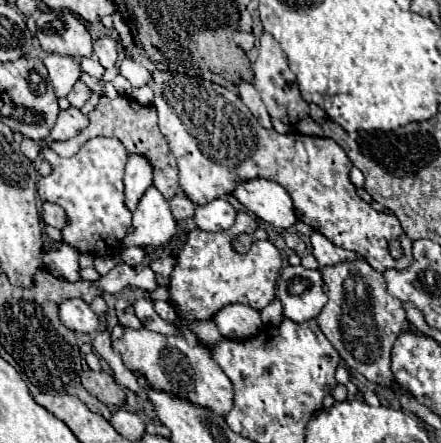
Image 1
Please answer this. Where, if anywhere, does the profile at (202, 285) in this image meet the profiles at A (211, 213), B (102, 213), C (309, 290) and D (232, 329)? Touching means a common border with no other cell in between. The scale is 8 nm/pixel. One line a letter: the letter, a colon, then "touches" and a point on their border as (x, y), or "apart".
A: touches (219, 230)
B: apart
C: touches (276, 282)
D: touches (234, 303)

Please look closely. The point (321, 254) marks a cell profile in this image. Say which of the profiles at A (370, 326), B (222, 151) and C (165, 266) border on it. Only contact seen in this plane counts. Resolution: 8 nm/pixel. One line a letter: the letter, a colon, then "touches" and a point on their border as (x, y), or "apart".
A: touches (340, 261)
B: touches (336, 244)
C: apart

